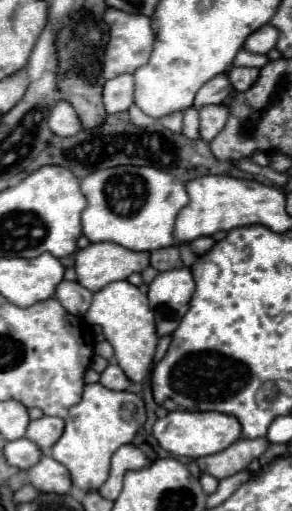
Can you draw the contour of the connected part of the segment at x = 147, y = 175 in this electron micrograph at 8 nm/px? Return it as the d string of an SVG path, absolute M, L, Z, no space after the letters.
M121 165L117 169L101 169L101 173L91 173L89 177L81 179L81 191L85 193L89 205L81 215L83 233L91 243L111 241L123 245L125 249L133 251L155 251L161 247L173 245L173 223L179 213L189 203L189 195L185 183L177 181L171 173L155 169L155 167L135 167L135 165Z

